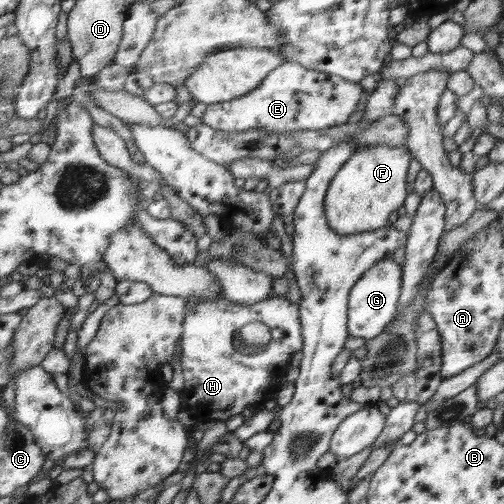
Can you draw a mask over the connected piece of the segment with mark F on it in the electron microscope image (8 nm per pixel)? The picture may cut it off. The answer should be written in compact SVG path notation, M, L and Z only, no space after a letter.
M374 144L354 151L329 182L324 199L328 226L343 235L381 229L408 196L406 172L410 160L405 146Z

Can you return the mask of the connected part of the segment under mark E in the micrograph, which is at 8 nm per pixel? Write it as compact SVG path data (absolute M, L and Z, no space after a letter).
M284 60L250 93L234 101L208 106L203 123L225 131L242 132L260 127L281 135L343 125L358 104L360 83L356 84L336 74L310 70L297 62Z

